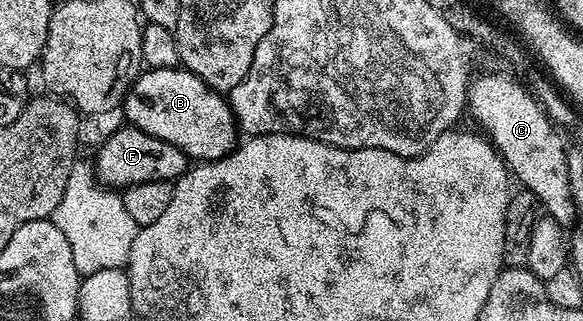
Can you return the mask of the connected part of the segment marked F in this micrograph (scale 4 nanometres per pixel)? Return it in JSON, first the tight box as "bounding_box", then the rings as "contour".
{"bounding_box":[95,127,191,191],"contour":[[[132,127],[117,129],[101,145],[95,160],[95,172],[102,185],[114,190],[124,191],[131,185],[148,181],[174,182],[191,167],[190,158],[179,147],[167,143],[163,139],[155,139],[155,135],[147,135],[147,131],[139,131]]]}

